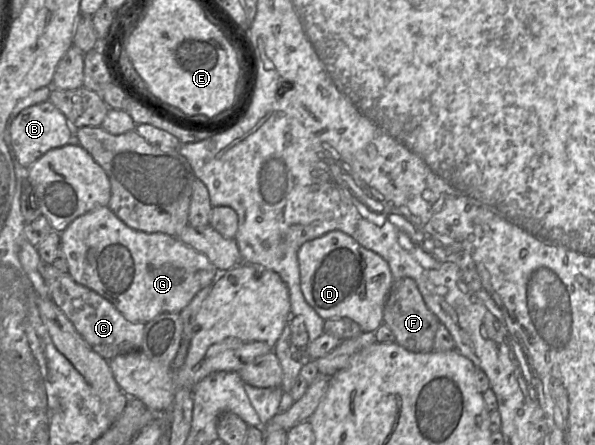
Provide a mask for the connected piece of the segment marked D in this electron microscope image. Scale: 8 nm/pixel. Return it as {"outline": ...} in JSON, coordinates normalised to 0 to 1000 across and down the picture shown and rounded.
{"outline":[[[570,517],[551,521],[536,535],[513,544],[504,555],[499,578],[504,607],[506,654],[516,681],[533,701],[533,706],[539,715],[543,715],[545,719],[551,719],[556,715],[558,717],[587,715],[598,724],[607,735],[610,746],[630,746],[640,733],[640,728],[644,728],[645,688],[655,658],[659,638],[662,634],[662,625],[657,613],[654,593],[645,580],[642,580],[634,569],[612,557],[595,535]]]}

